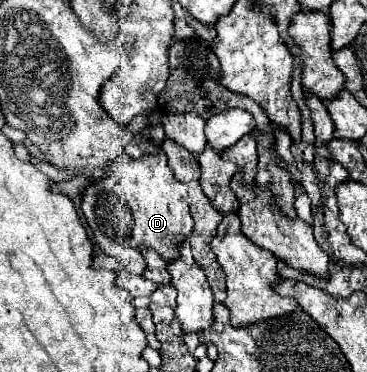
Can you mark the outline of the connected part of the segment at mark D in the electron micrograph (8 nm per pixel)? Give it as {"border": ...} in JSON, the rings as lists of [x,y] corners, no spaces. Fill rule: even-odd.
{"border":[[[156,153],[154,157],[118,157],[114,161],[112,173],[102,179],[98,185],[90,185],[82,197],[82,213],[88,221],[88,227],[94,233],[96,245],[106,253],[106,255],[118,255],[124,251],[124,247],[134,247],[138,249],[140,245],[150,247],[156,251],[164,261],[172,263],[178,259],[178,247],[182,241],[186,241],[192,235],[194,221],[186,205],[186,185],[174,179],[168,163],[166,163],[166,153]]]}

